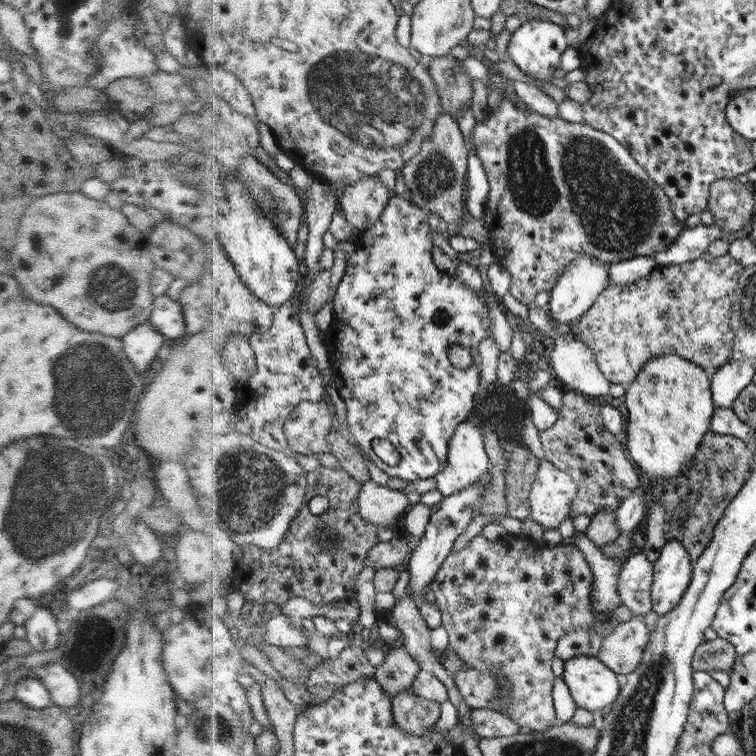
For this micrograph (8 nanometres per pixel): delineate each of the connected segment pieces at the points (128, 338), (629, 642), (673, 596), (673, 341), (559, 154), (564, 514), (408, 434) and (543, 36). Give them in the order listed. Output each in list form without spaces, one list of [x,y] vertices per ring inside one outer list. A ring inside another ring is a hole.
[[[144,322],[133,328],[128,334],[122,336],[123,349],[126,356],[130,358],[130,362],[136,366],[136,370],[146,370],[150,364],[156,364],[156,360],[160,358],[166,346],[165,336],[160,334],[156,327],[150,322]]]
[[[633,614],[603,640],[597,659],[616,673],[631,674],[642,663],[650,640],[651,632],[644,616]]]
[[[667,539],[662,547],[660,556],[656,562],[653,562],[654,578],[651,588],[651,597],[653,600],[653,611],[658,615],[668,614],[674,607],[678,606],[680,599],[687,592],[691,584],[691,578],[694,574],[694,564],[687,548],[678,541],[678,539]]]
[[[708,252],[692,262],[678,265],[657,265],[653,271],[630,284],[609,284],[592,308],[578,319],[574,336],[581,338],[597,358],[604,376],[614,384],[627,386],[635,382],[645,364],[665,354],[677,354],[700,365],[708,376],[729,362],[733,354],[735,333],[732,330],[732,299],[737,299],[737,287],[744,266],[727,253],[713,256]]]
[[[503,99],[496,108],[486,109],[488,119],[484,123],[477,123],[473,130],[472,148],[476,153],[476,158],[482,162],[484,173],[489,183],[489,198],[485,206],[485,215],[483,221],[490,236],[490,245],[494,254],[504,258],[504,266],[511,276],[510,294],[516,301],[523,305],[534,303],[537,293],[542,291],[551,291],[552,287],[559,280],[569,264],[579,256],[579,254],[589,254],[595,256],[600,262],[614,263],[622,260],[630,260],[634,256],[654,256],[657,252],[662,252],[670,247],[678,234],[682,233],[685,227],[678,224],[676,216],[672,214],[670,200],[664,194],[664,188],[651,180],[647,172],[644,172],[643,166],[638,165],[630,156],[630,153],[608,133],[596,130],[590,125],[577,121],[568,121],[563,118],[548,117],[539,113],[522,111],[509,101]]]
[[[542,458],[528,497],[531,518],[544,529],[558,528],[570,516],[578,492],[570,474]]]
[[[394,196],[390,206],[382,215],[382,219],[375,223],[370,230],[362,231],[358,240],[359,248],[354,254],[351,254],[348,262],[346,273],[341,280],[337,293],[335,295],[334,319],[330,329],[328,330],[329,342],[327,347],[332,361],[332,370],[335,374],[337,388],[348,408],[348,424],[350,431],[354,434],[354,440],[362,448],[371,459],[388,474],[417,482],[427,478],[436,477],[442,472],[449,463],[449,454],[452,448],[452,437],[456,432],[458,422],[466,420],[468,414],[474,408],[474,394],[478,392],[478,376],[479,367],[479,344],[487,336],[491,336],[491,318],[488,317],[488,309],[486,304],[480,300],[480,296],[474,292],[473,288],[466,286],[461,278],[456,275],[453,277],[443,272],[436,266],[436,240],[432,238],[432,224],[430,224],[430,213],[426,210],[412,205],[412,202],[402,198],[402,196]],[[454,344],[467,348],[471,352],[472,364],[467,369],[456,368],[450,360],[450,350]],[[378,438],[386,438],[394,446],[401,455],[398,465],[390,466],[386,464],[374,450],[374,442]]]
[[[527,13],[521,26],[511,33],[506,47],[507,56],[524,74],[536,81],[540,90],[544,90],[544,84],[552,84],[554,72],[561,68],[560,58],[568,46],[564,33],[565,30],[560,25],[535,19],[530,13]]]

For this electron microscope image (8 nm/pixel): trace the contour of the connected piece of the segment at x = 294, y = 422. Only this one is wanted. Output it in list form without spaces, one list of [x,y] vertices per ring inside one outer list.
[[[329,399],[300,403],[286,423],[285,431],[294,454],[318,456],[332,453],[330,435],[337,424]]]

